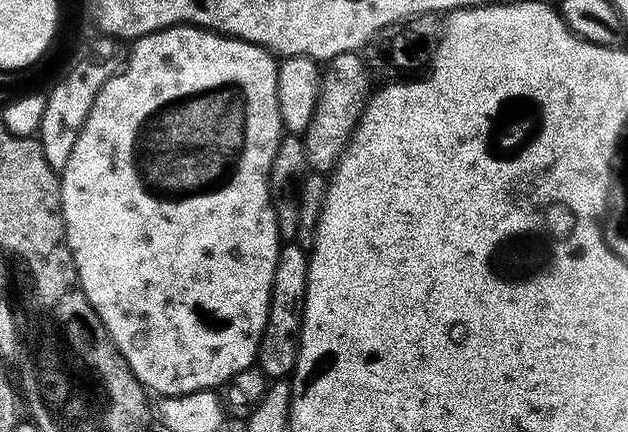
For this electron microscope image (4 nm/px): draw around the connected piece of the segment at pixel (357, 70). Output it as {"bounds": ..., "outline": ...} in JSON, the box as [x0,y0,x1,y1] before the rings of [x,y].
{"bounds":[301,51,370,172],"outline":[[[358,51],[340,53],[328,60],[321,72],[318,100],[312,113],[312,121],[308,121],[301,136],[306,156],[315,172],[333,172],[339,157],[350,144],[350,138],[360,121],[366,102],[370,100],[370,71],[360,56]]]}

